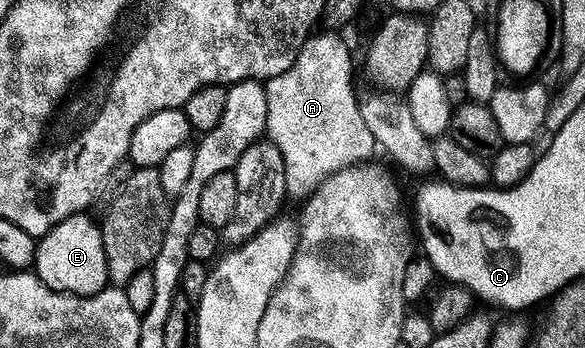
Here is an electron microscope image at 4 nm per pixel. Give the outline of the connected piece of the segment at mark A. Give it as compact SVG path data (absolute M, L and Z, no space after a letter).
M324 30L323 35L312 34L303 42L293 65L285 69L277 77L266 80L267 114L266 138L281 153L287 170L287 189L294 193L302 187L314 188L317 181L338 171L341 167L352 167L356 163L366 163L377 151L373 133L369 133L369 125L365 125L365 117L361 117L359 108L360 96L355 95L355 87L351 84L351 53L342 34Z

